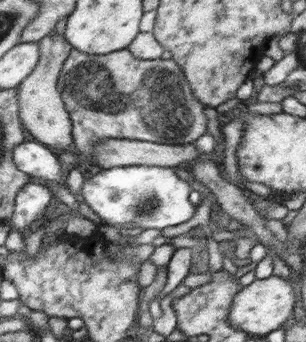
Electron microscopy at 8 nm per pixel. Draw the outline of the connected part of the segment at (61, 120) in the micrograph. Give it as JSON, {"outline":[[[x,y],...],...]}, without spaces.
{"outline":[[[55,30],[47,35],[47,38],[41,39],[38,45],[40,48],[39,64],[18,88],[20,115],[26,129],[35,140],[47,146],[65,150],[74,145],[74,123],[61,89],[63,69],[72,53],[72,44],[68,43],[64,35],[60,35]]]}

